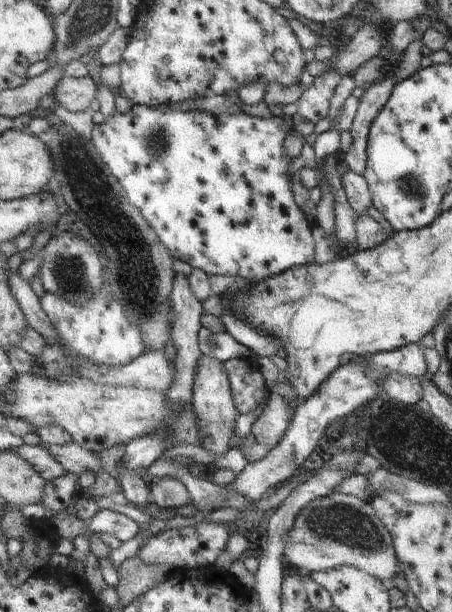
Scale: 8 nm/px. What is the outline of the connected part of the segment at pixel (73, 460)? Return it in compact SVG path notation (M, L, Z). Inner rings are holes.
M40 439L40 446L46 448L46 450L66 468L68 473L79 476L79 474L86 471L94 475L97 475L99 471L104 472L101 469L100 456L98 453L82 448L82 446L74 440L70 444L66 444L66 446L50 446L50 444L46 444L44 440Z

